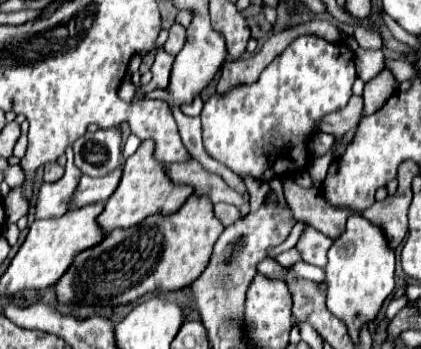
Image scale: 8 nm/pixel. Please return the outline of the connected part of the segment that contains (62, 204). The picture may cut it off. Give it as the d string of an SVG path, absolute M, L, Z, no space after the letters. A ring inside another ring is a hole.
M72 147L66 149L66 173L62 179L54 183L42 183L38 189L38 201L36 201L36 219L48 219L48 217L60 217L68 211L70 195L74 193L74 187L80 179L80 169L74 165L74 152Z

